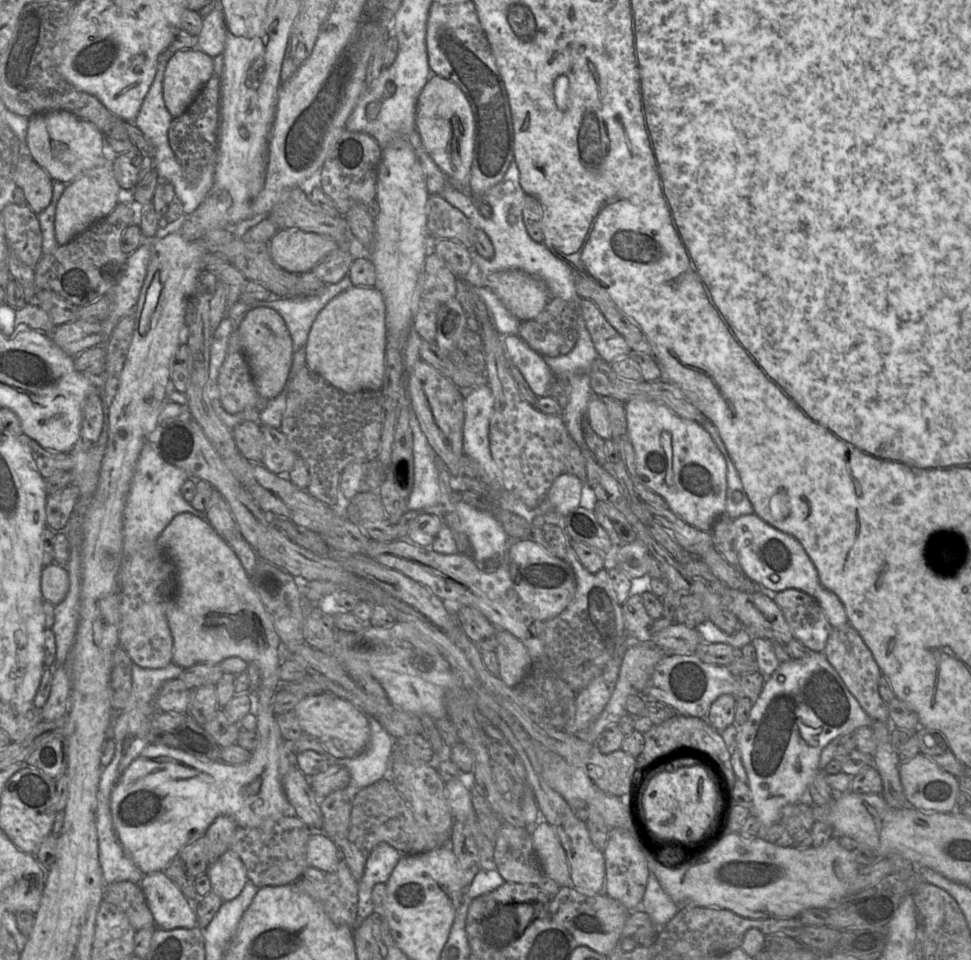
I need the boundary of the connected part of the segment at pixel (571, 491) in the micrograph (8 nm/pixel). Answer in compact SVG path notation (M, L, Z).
M560 474L546 493L555 510L563 516L580 506L583 483L575 475Z

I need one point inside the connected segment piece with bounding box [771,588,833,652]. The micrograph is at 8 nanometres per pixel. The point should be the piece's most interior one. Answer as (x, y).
(808, 623)

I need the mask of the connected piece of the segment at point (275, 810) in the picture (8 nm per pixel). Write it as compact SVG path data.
M258 708L256 718L258 744L251 758L243 764L200 760L176 748L148 744L124 771L110 797L112 823L125 853L144 875L163 871L186 845L204 836L218 816L229 816L237 827L243 828L257 828L269 819L296 816L284 794L278 771L280 747L286 741L281 736L273 713Z

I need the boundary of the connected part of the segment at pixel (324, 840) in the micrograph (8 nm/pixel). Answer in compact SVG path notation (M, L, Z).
M312 831L307 843L308 866L333 872L341 861L341 851L323 831Z

